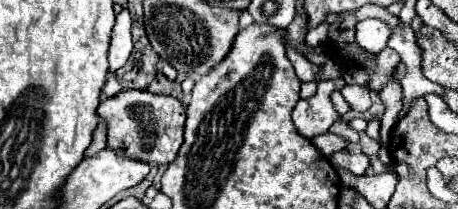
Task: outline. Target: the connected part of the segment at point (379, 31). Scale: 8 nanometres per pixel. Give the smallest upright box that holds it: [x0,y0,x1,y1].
[356,18,390,52]

